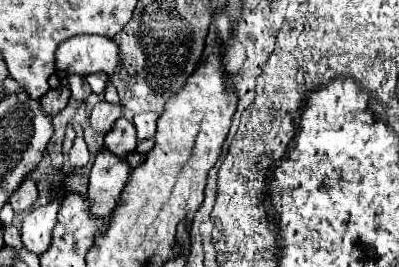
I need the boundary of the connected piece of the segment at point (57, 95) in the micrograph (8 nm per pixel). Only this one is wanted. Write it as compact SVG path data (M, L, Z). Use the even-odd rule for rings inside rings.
M62 85L60 89L50 89L50 91L40 99L40 107L42 107L44 113L56 115L56 113L60 113L60 111L66 107L68 99L70 99L70 89L68 89L66 85Z

